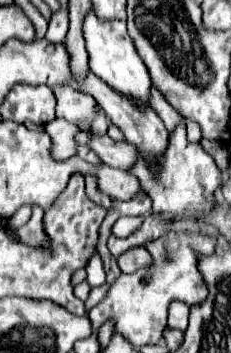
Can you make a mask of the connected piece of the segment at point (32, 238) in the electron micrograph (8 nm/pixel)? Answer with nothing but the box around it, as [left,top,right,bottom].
[16,207,50,249]

